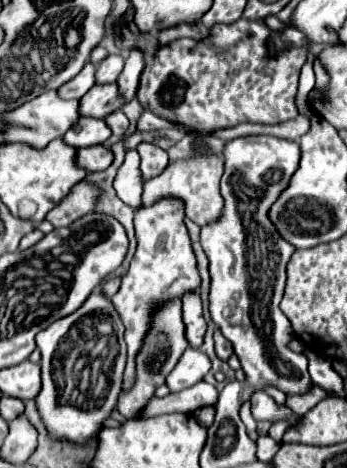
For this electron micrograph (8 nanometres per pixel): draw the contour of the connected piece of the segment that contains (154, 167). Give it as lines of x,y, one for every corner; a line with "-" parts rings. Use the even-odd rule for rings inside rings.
141,143
137,147
139,151
139,157
141,157
141,175
143,175
143,181
149,181
151,177
157,177
157,173
161,173
165,167
167,167
167,151
163,151
159,147
159,151
149,151
151,145
149,143

